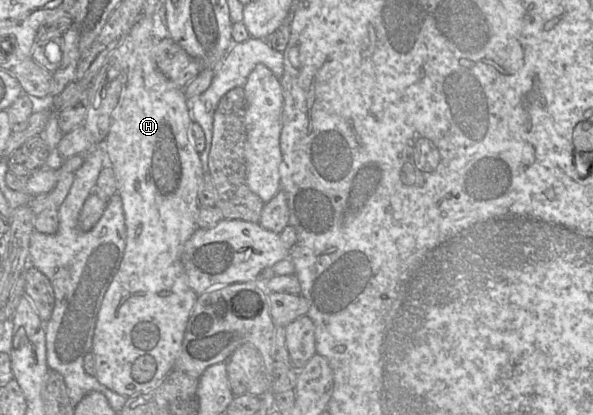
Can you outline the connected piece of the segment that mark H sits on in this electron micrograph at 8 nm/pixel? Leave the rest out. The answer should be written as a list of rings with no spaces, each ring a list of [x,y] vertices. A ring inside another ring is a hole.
[[[155,39],[142,41],[130,58],[127,83],[112,114],[102,148],[113,169],[126,225],[126,245],[97,318],[91,353],[97,381],[124,397],[157,387],[173,370],[181,351],[187,323],[198,295],[188,286],[182,264],[187,240],[197,229],[198,189],[205,176],[200,154],[189,139],[193,121],[183,89],[159,70],[153,57]]]

